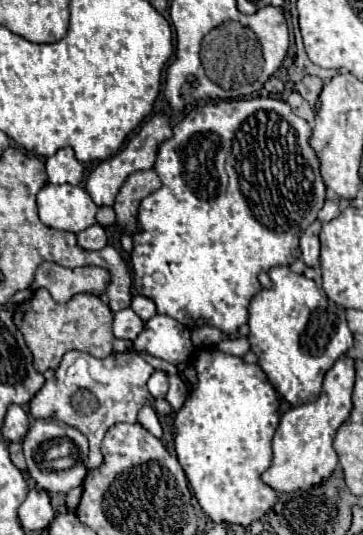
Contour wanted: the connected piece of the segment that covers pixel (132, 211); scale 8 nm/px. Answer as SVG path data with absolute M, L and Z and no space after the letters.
M141 170L127 178L127 182L123 184L121 192L117 194L117 200L113 206L117 212L117 222L125 234L133 236L139 230L139 226L137 226L139 204L145 196L153 194L159 188L161 188L161 180L155 174L155 170Z

